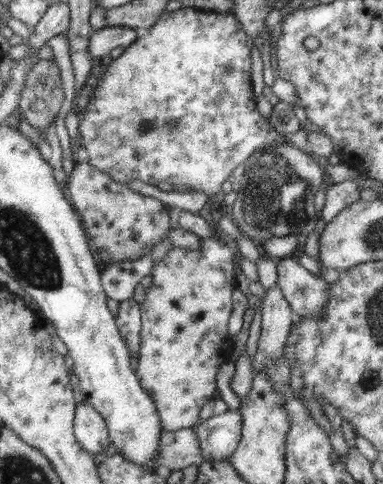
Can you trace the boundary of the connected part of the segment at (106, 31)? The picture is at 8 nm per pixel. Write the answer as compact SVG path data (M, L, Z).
M125 25L95 30L89 43L89 54L95 58L108 59L113 49L127 48L137 39L139 39L139 34Z

